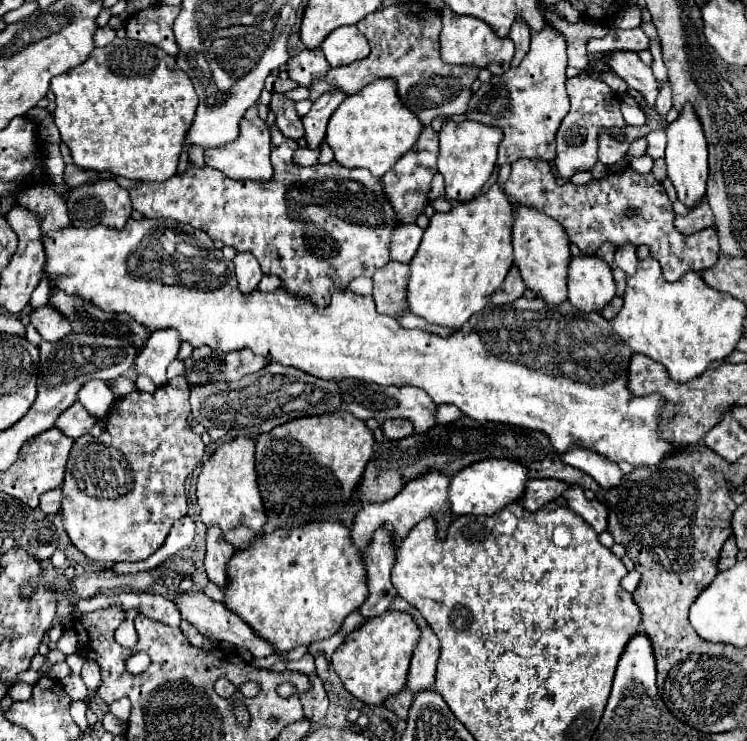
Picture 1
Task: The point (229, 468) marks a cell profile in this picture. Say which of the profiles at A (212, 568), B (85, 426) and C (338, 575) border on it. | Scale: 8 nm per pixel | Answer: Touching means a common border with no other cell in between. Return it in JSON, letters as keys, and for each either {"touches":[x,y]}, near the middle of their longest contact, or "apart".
{"A":{"touches":[223,536]},"B":"apart","C":{"touches":[250,544]}}

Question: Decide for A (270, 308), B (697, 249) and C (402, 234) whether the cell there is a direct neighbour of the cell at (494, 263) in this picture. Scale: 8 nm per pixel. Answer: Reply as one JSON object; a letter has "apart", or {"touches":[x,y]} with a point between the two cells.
{"A":{"touches":[472,315]},"B":{"touches":[506,194]},"C":{"touches":[417,248]}}

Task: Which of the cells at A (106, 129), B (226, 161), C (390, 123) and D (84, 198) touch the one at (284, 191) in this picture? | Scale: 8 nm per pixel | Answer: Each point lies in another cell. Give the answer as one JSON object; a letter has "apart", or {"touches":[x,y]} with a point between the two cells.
{"A":{"touches":[160,181]},"B":{"touches":[249,179]},"C":{"touches":[356,167]},"D":{"touches":[130,201]}}

